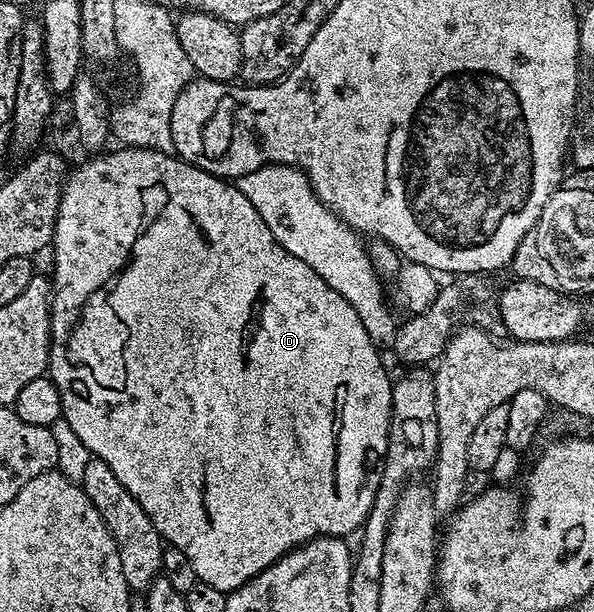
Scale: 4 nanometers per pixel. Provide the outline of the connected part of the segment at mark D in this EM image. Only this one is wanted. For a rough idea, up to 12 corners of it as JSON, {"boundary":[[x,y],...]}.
{"boundary":[[72,167],[49,378],[196,581],[362,529],[392,377],[230,179]]}

